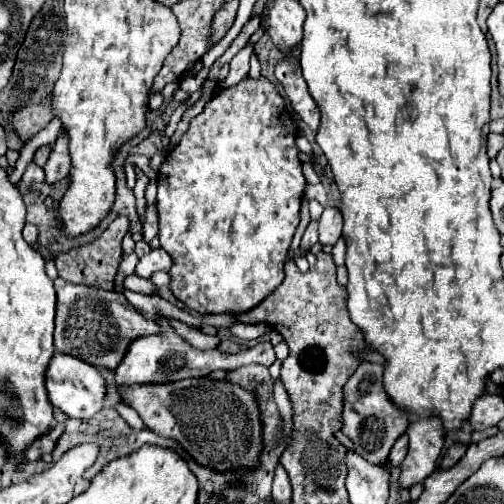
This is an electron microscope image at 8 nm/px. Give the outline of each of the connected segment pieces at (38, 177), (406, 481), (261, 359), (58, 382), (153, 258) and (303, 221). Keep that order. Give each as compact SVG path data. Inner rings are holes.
M30 163L28 169L26 169L26 173L24 173L24 177L22 177L22 181L24 181L26 185L32 185L32 183L38 183L38 181L44 181L44 169L38 167L36 163Z
M424 417L410 423L406 433L410 435L410 451L400 465L398 485L402 489L424 483L424 479L436 469L436 459L444 445L442 421L436 417Z
M158 319L158 325L164 329L164 335L152 335L134 339L130 343L130 349L118 369L114 371L114 383L118 387L132 387L132 385L162 385L162 383L174 383L188 377L208 377L216 369L232 371L234 367L242 367L248 363L260 363L264 367L270 367L276 361L272 343L260 343L252 349L240 351L238 355L224 355L220 351L200 351L194 349L190 343L186 343L182 337L176 335L176 331L168 325L166 319Z
M56 353L46 371L46 389L48 389L50 401L56 409L60 409L68 417L90 419L102 409L102 401L106 395L106 381L96 367L92 367L76 357Z
M152 249L148 255L144 255L138 265L136 265L136 275L138 277L150 277L154 271L170 271L172 259L164 249Z
M302 197L302 209L300 209L300 225L296 229L296 235L294 235L294 241L292 241L292 247L290 247L290 257L294 259L294 249L300 245L300 239L302 239L302 233L306 229L306 225L310 223L310 215L308 215L308 199Z

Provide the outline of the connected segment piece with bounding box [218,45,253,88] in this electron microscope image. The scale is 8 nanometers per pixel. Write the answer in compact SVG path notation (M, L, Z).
M246 45L230 62L230 71L226 79L220 82L220 87L228 88L238 84L245 76L248 75L250 69L250 58L253 53L253 46Z

